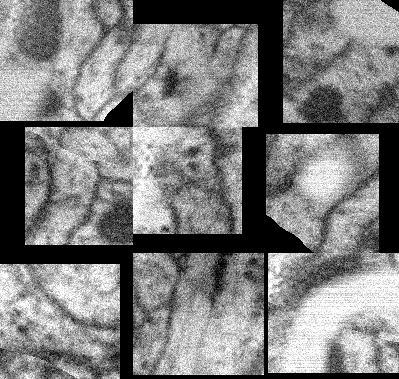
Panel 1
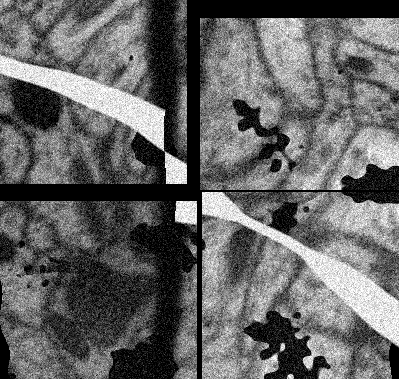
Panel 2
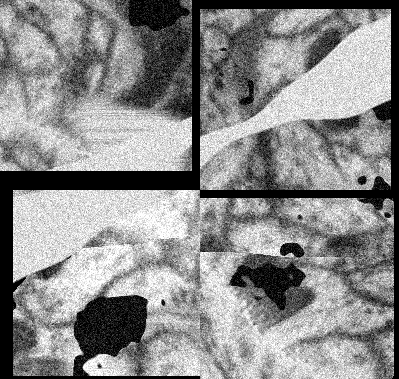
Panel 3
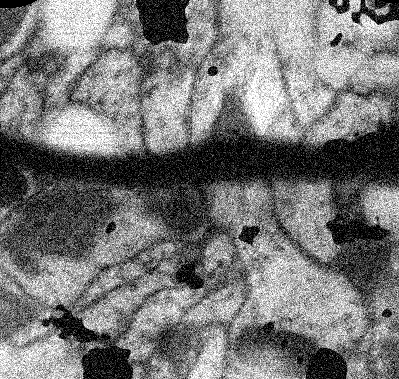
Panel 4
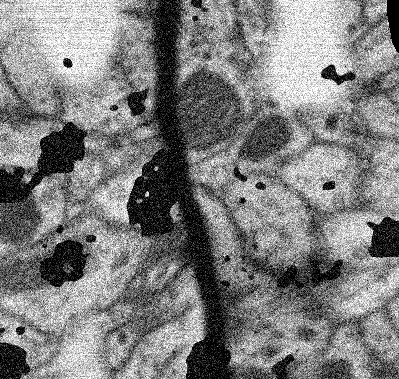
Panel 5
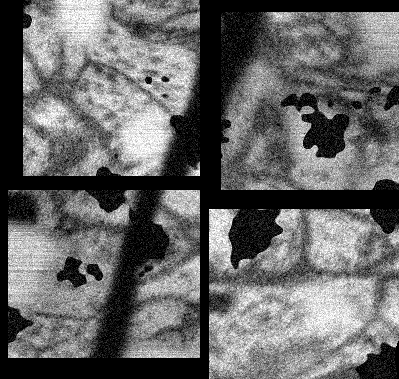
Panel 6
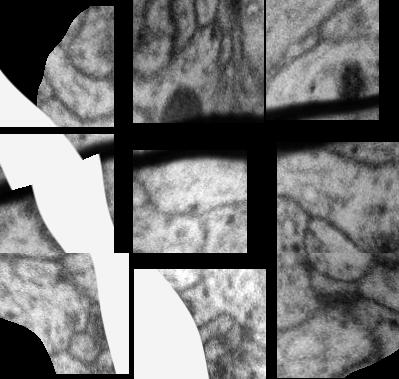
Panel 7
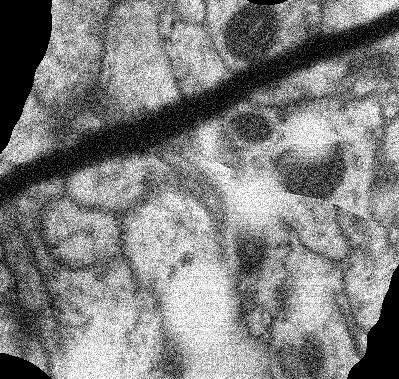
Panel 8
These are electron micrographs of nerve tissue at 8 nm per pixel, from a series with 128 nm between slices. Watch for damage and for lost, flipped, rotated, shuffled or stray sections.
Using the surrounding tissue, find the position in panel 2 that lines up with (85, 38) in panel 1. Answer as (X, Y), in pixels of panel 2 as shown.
(43, 206)

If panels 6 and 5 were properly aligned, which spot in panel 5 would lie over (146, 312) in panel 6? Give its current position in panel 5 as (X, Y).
(177, 357)

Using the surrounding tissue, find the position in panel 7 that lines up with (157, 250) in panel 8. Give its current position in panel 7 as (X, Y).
(41, 244)

